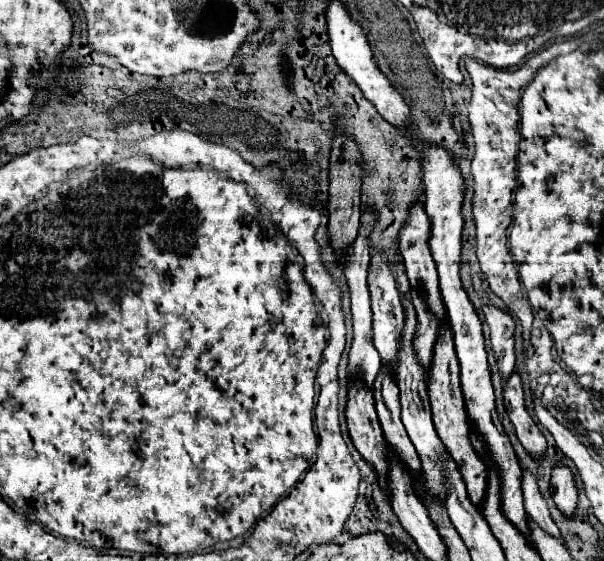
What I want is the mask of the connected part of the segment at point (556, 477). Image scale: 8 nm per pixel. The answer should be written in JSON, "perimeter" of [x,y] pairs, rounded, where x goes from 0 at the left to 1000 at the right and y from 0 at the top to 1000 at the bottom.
{"perimeter":[[[921,827],[914,834],[914,852],[911,852],[911,870],[914,870],[914,888],[917,898],[934,913],[934,916],[950,916],[954,898],[957,898],[957,877],[950,866],[950,848],[940,831]]]}

